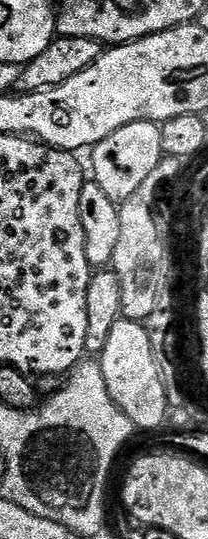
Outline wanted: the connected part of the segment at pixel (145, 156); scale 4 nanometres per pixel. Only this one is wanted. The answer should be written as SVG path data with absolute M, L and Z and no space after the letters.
M136 121L132 125L124 125L124 129L116 129L116 133L104 137L89 152L90 167L94 170L92 182L104 189L104 194L114 203L121 205L144 185L144 181L160 165L164 158L164 144L160 141L160 126L148 121Z

